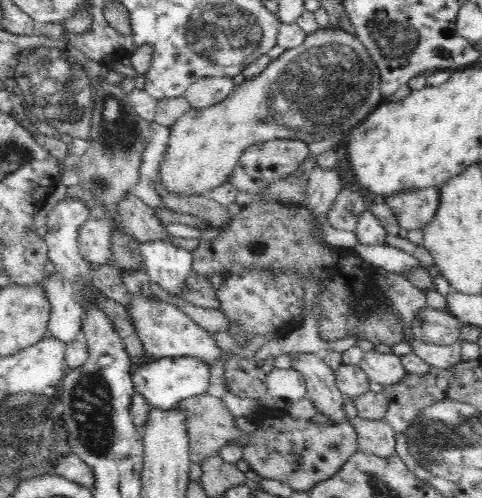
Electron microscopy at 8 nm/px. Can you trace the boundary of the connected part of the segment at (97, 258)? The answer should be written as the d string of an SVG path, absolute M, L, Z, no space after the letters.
M90 218L84 222L78 230L78 246L80 254L86 262L98 264L98 266L112 266L112 238L114 238L114 224L108 218L94 220Z

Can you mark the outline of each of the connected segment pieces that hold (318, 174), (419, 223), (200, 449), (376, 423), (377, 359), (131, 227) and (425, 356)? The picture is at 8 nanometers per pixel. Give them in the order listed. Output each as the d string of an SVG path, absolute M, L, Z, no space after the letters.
M314 166L310 172L310 184L308 184L308 202L310 210L320 212L322 216L328 214L332 204L336 202L338 194L344 190L344 172L338 172L336 168L322 168Z
M436 186L424 190L402 192L392 198L386 198L386 204L394 210L400 220L400 226L410 230L422 230L436 216L440 204L440 190Z
M202 394L202 396L194 396L194 398L184 398L184 402L178 402L174 406L174 412L180 412L180 416L184 416L184 428L188 432L188 442L190 442L190 460L192 462L202 462L204 458L218 454L222 450L222 446L226 446L232 440L240 440L242 446L246 444L246 436L242 436L242 432L236 430L234 422L236 418L230 414L228 406L212 394Z
M360 416L346 418L346 422L358 434L358 450L368 452L380 458L396 454L396 432L390 428L386 418L382 420L364 420Z
M366 350L360 368L366 374L368 382L376 382L380 386L394 386L408 374L406 368L402 366L402 358L394 356L392 352L382 354L382 352Z
M126 194L116 204L116 214L126 234L134 236L142 244L168 236L166 230L162 230L162 222L154 216L154 210L136 194Z
M414 340L414 352L434 368L452 368L454 364L464 362L462 358L462 344L464 340L456 340L452 346L436 346L436 344L426 344L420 340Z

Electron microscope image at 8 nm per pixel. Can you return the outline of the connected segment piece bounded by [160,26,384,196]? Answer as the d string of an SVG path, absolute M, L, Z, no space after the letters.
M318 28L306 36L306 40L280 54L272 60L258 76L246 78L240 82L232 94L204 110L188 110L172 128L168 138L168 148L160 168L160 182L182 196L208 196L216 186L228 182L234 174L244 150L248 146L256 146L258 142L272 140L300 140L306 144L332 140L338 134L348 134L356 126L360 126L374 110L378 110L382 100L382 76L378 66L374 64L368 48L358 40L356 32L344 32L342 28Z

